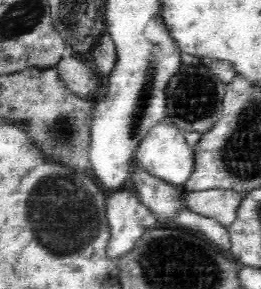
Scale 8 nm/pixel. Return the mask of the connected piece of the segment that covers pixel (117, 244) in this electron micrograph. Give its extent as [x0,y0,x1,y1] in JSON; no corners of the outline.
[106,183,157,261]

